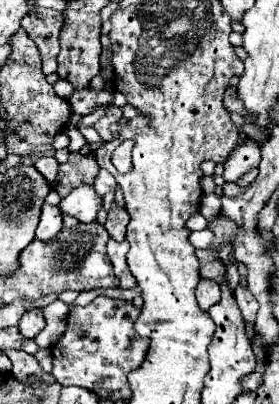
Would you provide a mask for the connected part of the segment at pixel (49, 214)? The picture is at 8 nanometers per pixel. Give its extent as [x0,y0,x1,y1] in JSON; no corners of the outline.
[37,204,63,242]

